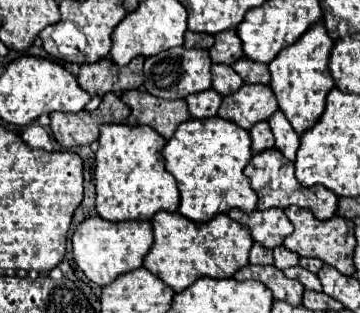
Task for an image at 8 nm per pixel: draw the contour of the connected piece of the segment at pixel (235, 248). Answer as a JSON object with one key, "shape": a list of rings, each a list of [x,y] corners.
{"shape":[[[157,212],[151,220],[153,224],[153,234],[155,234],[155,242],[149,250],[149,254],[143,260],[143,266],[159,276],[159,280],[163,280],[173,292],[183,292],[183,288],[187,288],[189,284],[193,284],[195,280],[209,276],[209,278],[233,278],[233,274],[249,264],[249,250],[253,246],[253,238],[251,232],[247,232],[247,226],[237,224],[235,220],[231,220],[227,214],[219,214],[213,220],[209,220],[207,224],[195,224],[191,220],[187,220],[185,216],[181,216],[179,212]]]}

